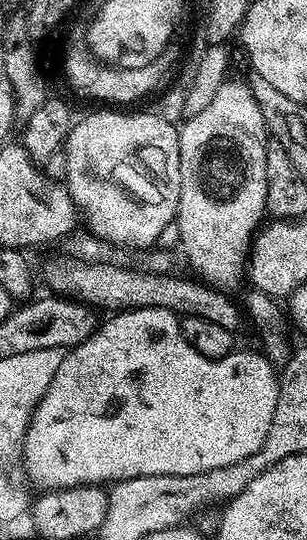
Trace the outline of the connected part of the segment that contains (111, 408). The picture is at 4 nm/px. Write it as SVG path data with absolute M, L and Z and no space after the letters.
M128 309L108 317L111 318L104 325L102 322L89 339L76 345L64 356L61 367L57 367L57 375L53 383L49 383L47 393L35 406L35 411L29 418L27 431L21 440L21 453L23 451L23 461L27 464L27 477L36 485L36 490L72 489L78 485L102 486L103 481L114 483L149 475L188 477L198 473L208 473L214 469L229 467L229 463L237 463L253 455L253 451L257 451L261 443L265 443L277 411L279 377L276 366L268 361L262 352L233 351L228 357L218 359L201 355L193 351L189 339L185 339L179 326L180 318L169 309Z

